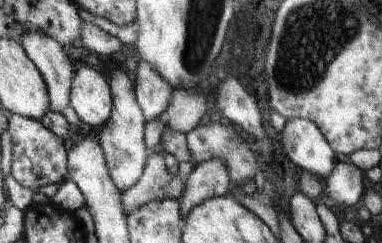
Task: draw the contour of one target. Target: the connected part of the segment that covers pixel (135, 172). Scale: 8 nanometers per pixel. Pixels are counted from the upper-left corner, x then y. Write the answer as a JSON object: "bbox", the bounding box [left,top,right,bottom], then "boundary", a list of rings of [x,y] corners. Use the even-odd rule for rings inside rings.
{"bbox":[98,68,150,190],"boundary":[[[111,68],[107,79],[114,98],[110,119],[103,124],[103,129],[98,133],[98,142],[105,150],[106,164],[109,166],[110,176],[114,178],[115,185],[120,190],[133,188],[142,177],[150,153],[143,145],[143,119],[142,106],[138,104],[133,93],[133,83],[127,77],[127,72],[121,68]]]}

